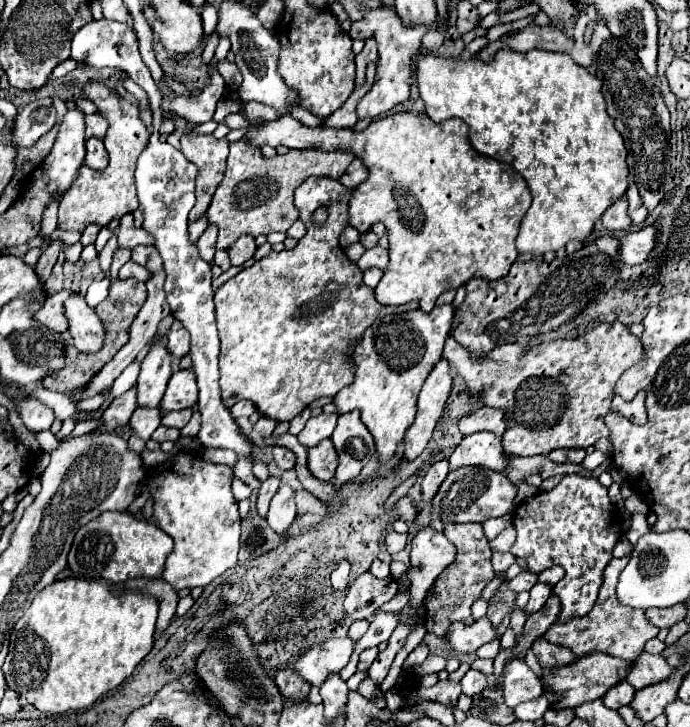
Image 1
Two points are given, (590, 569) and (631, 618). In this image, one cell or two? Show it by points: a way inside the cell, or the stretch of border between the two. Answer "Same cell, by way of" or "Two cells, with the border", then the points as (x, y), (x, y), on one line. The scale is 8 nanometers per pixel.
Two cells, with the border (556, 623), (565, 624), (569, 620), (582, 618), (591, 612), (595, 607), (599, 590), (604, 582), (605, 568), (614, 558)

